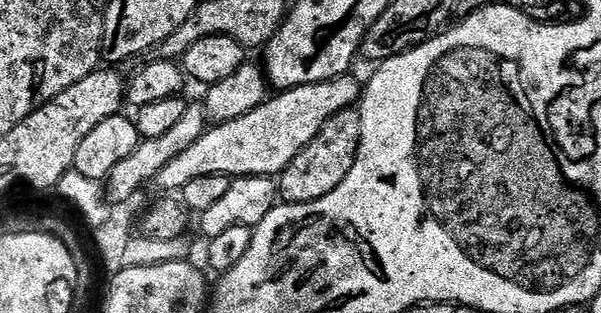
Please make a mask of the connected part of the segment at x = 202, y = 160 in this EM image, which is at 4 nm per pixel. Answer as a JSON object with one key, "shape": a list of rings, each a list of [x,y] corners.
{"shape":[[[349,74],[333,80],[323,80],[317,84],[307,84],[281,91],[265,100],[262,106],[250,110],[250,114],[242,114],[242,118],[234,118],[234,122],[209,127],[208,131],[202,134],[202,138],[194,142],[194,146],[182,150],[182,154],[178,154],[174,162],[162,166],[154,181],[155,187],[158,186],[164,191],[161,193],[176,194],[184,189],[186,182],[192,181],[193,178],[202,178],[205,174],[222,174],[233,178],[237,176],[279,177],[280,173],[286,170],[286,166],[290,166],[290,162],[298,158],[300,151],[310,146],[318,130],[322,130],[322,126],[326,126],[326,122],[330,122],[334,114],[338,114],[343,108],[353,107],[359,101],[362,95],[362,84],[354,77],[355,75]]]}

